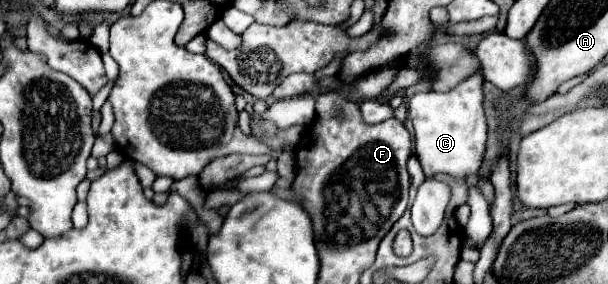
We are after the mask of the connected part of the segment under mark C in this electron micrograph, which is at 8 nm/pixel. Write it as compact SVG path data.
M474 73L452 91L426 91L416 93L408 103L408 113L414 123L416 133L416 157L424 167L426 177L436 173L446 173L468 189L468 205L470 205L470 221L466 225L466 235L482 247L486 237L492 231L492 219L488 213L488 201L478 189L480 167L486 149L486 117L484 117L484 95L482 95L480 73Z

